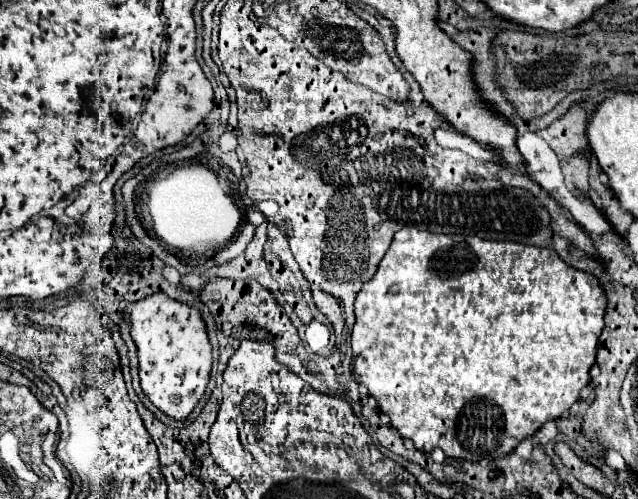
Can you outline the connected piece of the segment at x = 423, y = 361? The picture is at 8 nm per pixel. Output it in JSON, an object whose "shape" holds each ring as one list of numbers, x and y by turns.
{"shape":[[404,226,396,232,372,280,368,280,356,296,356,324,352,330,354,378,368,388,380,412,390,418,390,424,402,434,402,438,410,438,414,442,416,450,432,452,434,448,442,448,446,456,462,460,482,460,492,456,500,458,516,448,526,436,532,436,544,422,556,420,578,400,580,390,588,384,588,370,596,358,596,342,604,328,604,308,604,290,600,288,598,280,592,274,568,266,554,250,524,246,508,240,482,240,478,236,432,234,414,226]]}

